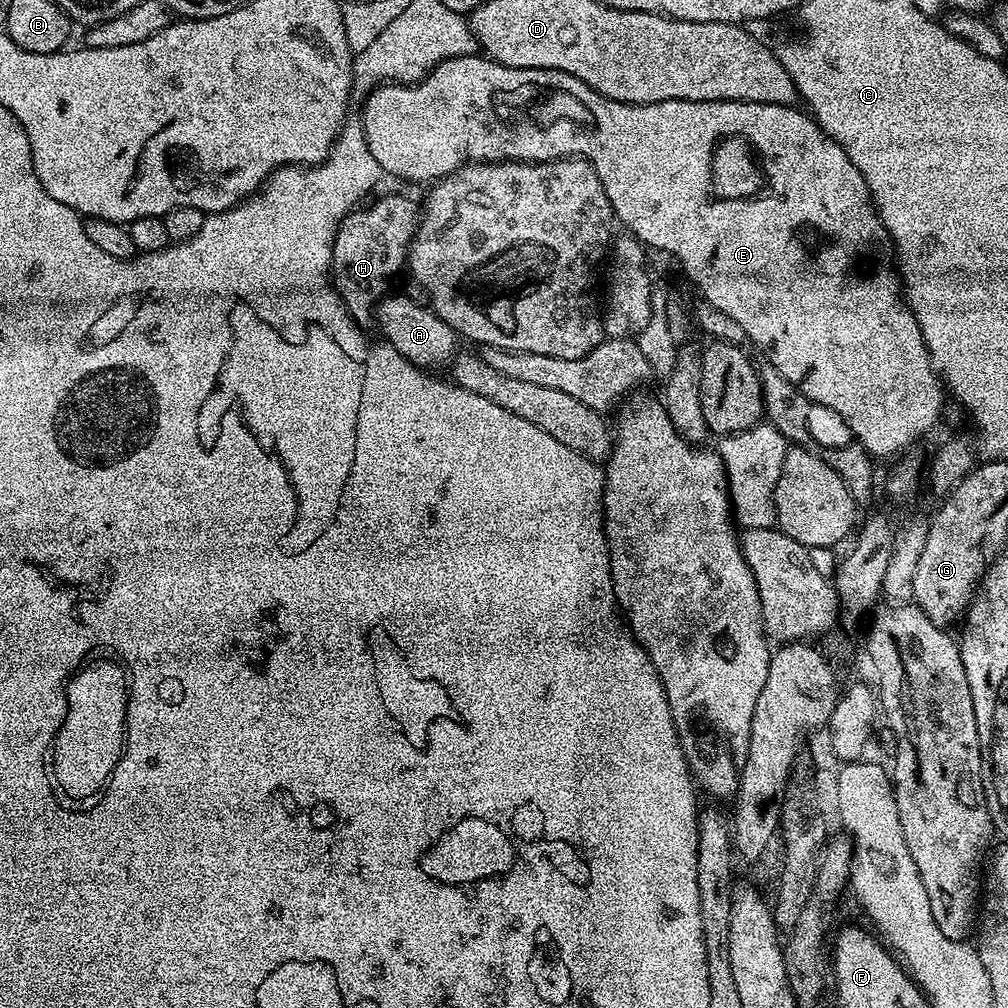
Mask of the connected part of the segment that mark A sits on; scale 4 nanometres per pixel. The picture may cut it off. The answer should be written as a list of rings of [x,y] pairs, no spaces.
[[[400,292],[392,295],[385,295],[374,310],[376,323],[378,322],[384,334],[383,339],[412,364],[423,368],[435,368],[434,366],[442,363],[445,365],[455,353],[455,344],[458,343],[452,327],[442,322],[431,307],[416,303]]]

